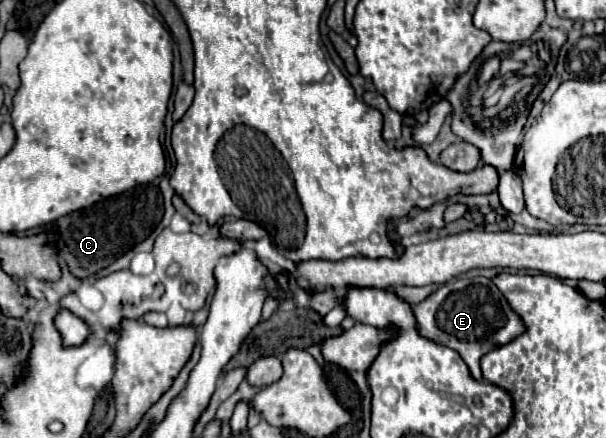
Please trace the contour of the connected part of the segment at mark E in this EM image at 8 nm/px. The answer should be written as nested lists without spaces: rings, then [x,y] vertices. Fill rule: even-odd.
[[[487,277],[451,279],[449,283],[437,287],[427,299],[413,305],[413,311],[419,335],[431,339],[433,343],[455,349],[467,363],[473,379],[481,379],[479,359],[485,353],[501,347],[503,343],[511,343],[511,339],[517,339],[525,331],[523,319],[519,319],[505,295]]]

